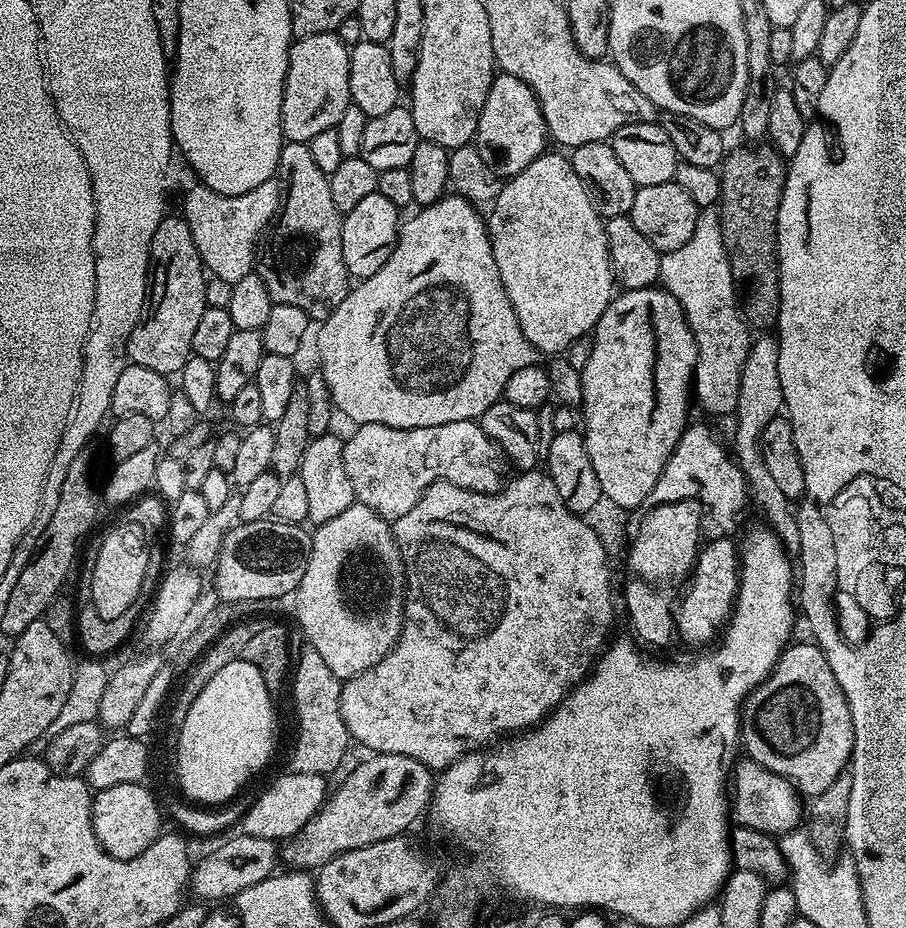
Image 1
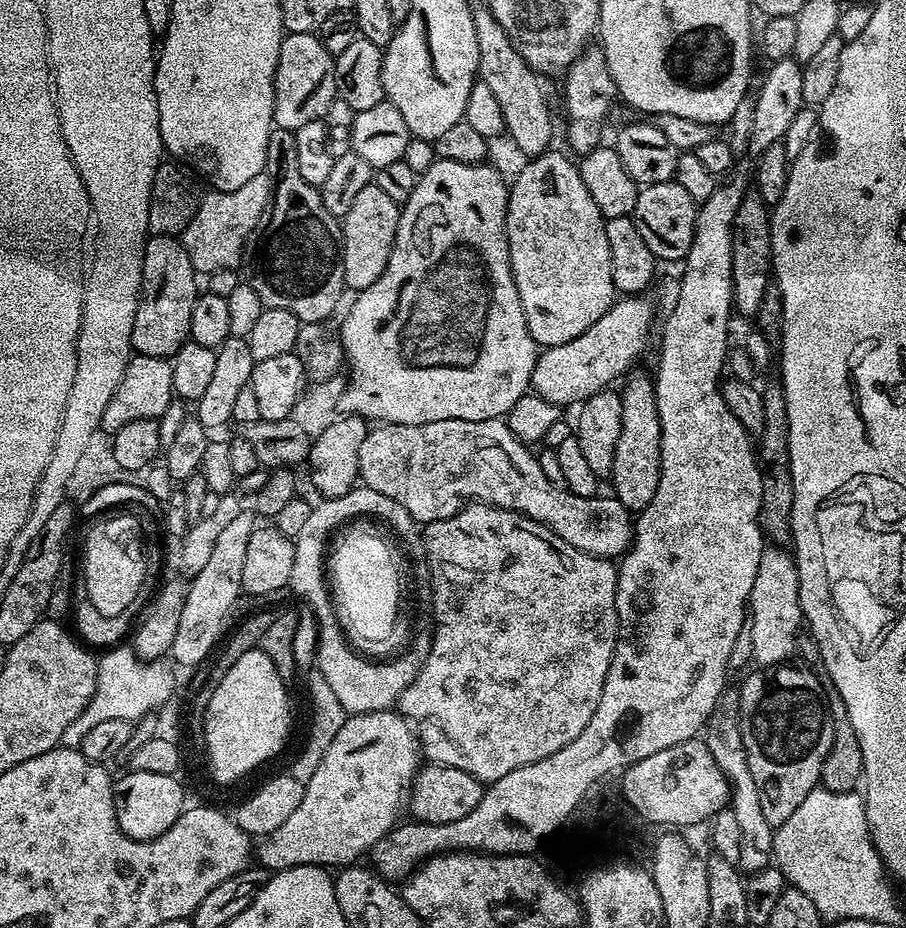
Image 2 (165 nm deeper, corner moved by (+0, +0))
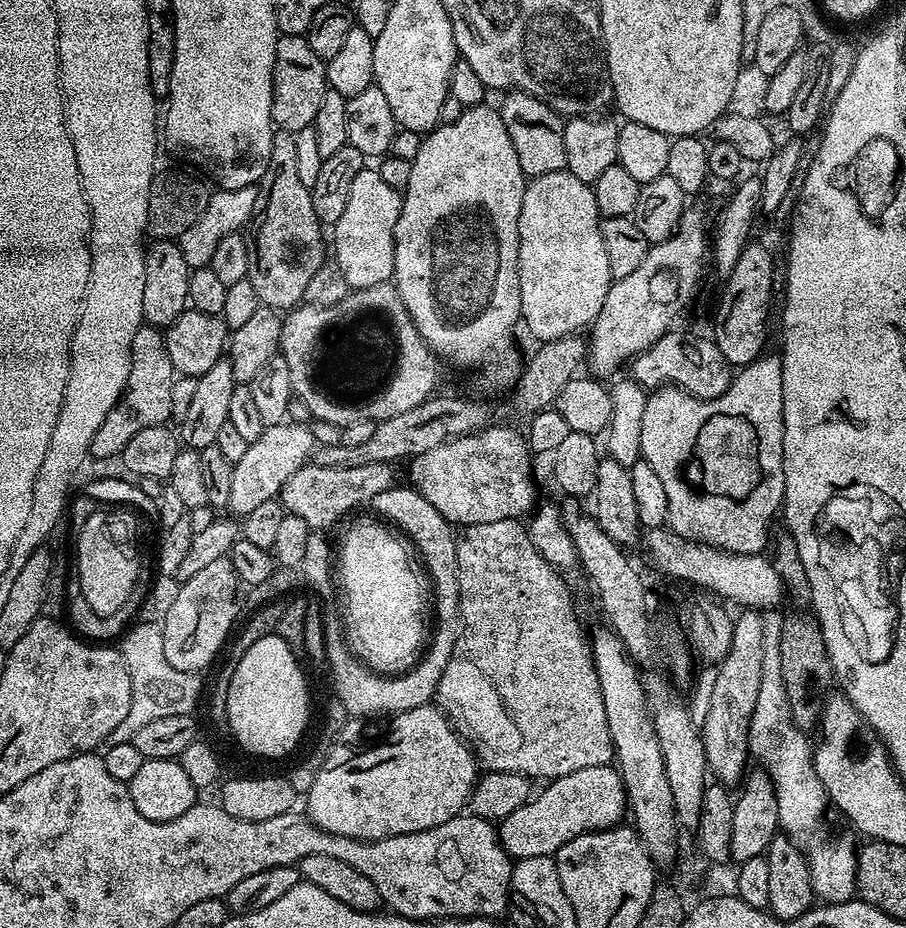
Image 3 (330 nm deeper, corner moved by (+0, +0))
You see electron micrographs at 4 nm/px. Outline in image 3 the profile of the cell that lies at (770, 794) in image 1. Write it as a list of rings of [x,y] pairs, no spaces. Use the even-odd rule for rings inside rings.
[[[612,764],[586,766],[586,770],[574,770],[574,774],[566,774],[556,780],[547,781],[541,788],[544,789],[541,792],[539,789],[528,803],[518,806],[514,814],[499,821],[500,845],[505,848],[513,861],[535,856],[555,857],[556,851],[566,842],[570,842],[570,838],[578,838],[587,832],[601,832],[607,828],[615,828],[623,821],[620,819],[626,816],[628,793],[624,790],[619,771]]]

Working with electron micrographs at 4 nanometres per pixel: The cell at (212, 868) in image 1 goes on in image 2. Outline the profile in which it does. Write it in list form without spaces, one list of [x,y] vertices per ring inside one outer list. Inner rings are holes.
[[[396,710],[382,712],[358,712],[345,719],[342,730],[334,734],[334,742],[326,754],[322,754],[322,762],[318,762],[318,770],[310,774],[304,784],[304,797],[298,802],[298,810],[278,826],[271,834],[263,837],[258,844],[259,867],[272,872],[280,872],[283,868],[293,868],[303,864],[319,864],[321,866],[348,866],[360,855],[371,853],[372,848],[387,832],[397,827],[401,819],[400,811],[405,811],[408,793],[412,791],[412,782],[422,764],[422,749],[413,725],[405,720]]]

